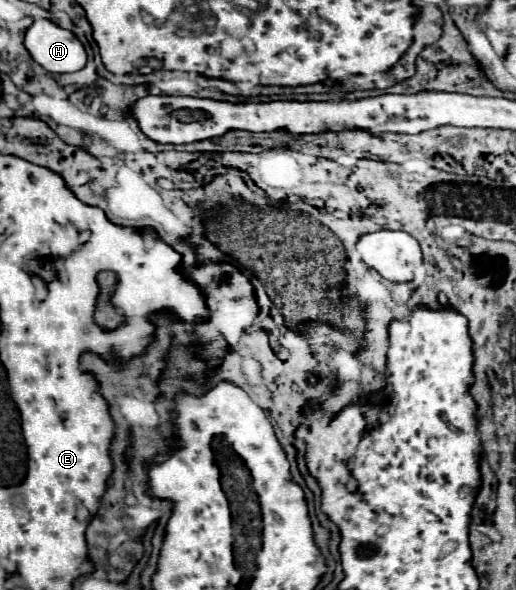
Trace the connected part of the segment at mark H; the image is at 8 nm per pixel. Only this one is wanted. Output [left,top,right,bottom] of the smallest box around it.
[25,20,87,72]

